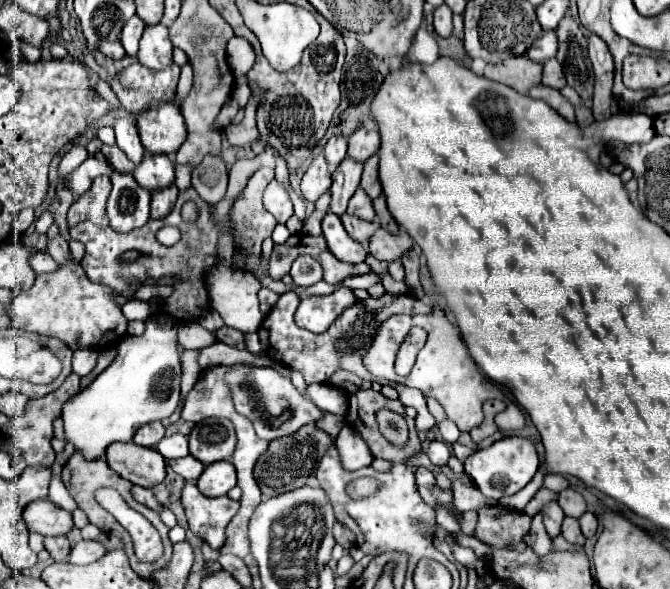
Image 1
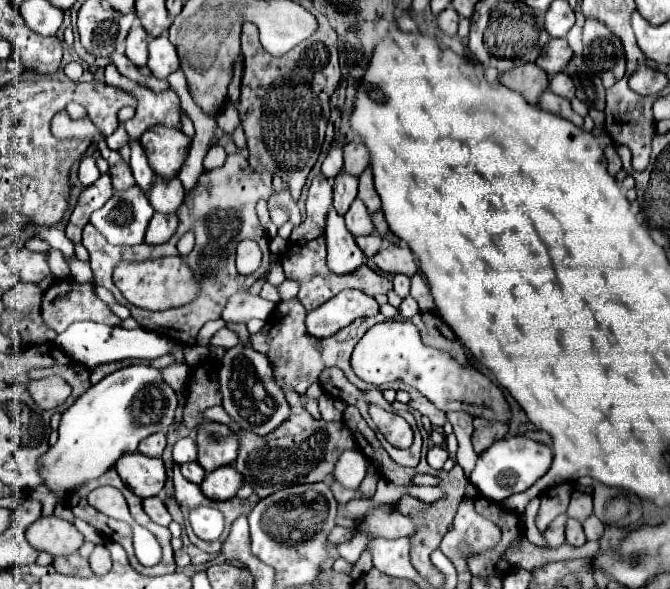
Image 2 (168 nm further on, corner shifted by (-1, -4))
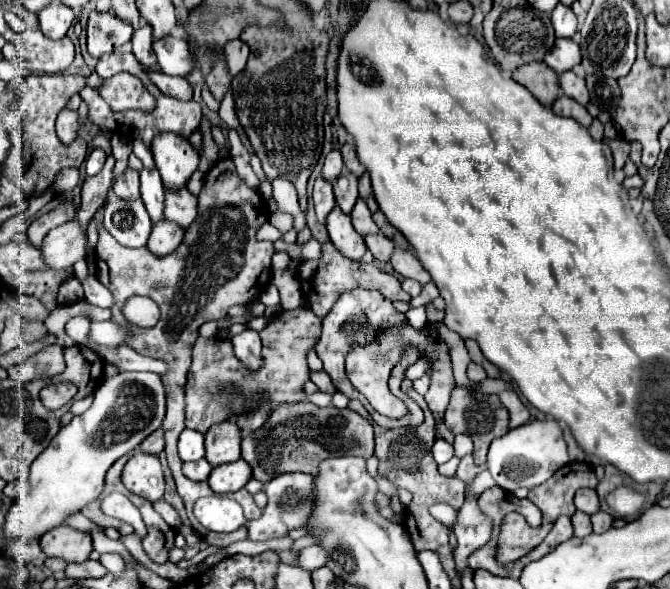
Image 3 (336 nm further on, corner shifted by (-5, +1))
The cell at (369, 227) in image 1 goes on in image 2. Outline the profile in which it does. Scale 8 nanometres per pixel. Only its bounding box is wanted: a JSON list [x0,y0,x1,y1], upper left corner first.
[355,232,381,258]

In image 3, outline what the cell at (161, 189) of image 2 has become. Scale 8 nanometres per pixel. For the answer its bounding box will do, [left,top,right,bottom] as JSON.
[165,189,197,229]

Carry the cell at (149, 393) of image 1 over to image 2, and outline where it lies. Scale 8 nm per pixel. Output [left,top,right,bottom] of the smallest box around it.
[41,364,177,498]

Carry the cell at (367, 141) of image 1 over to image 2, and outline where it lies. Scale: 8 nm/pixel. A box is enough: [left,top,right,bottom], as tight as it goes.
[343,142,371,176]

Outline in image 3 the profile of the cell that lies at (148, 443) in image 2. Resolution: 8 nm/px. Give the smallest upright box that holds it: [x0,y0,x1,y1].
[139,429,165,455]

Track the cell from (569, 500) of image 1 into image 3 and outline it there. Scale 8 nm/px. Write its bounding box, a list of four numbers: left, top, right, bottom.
[575,489,599,515]

